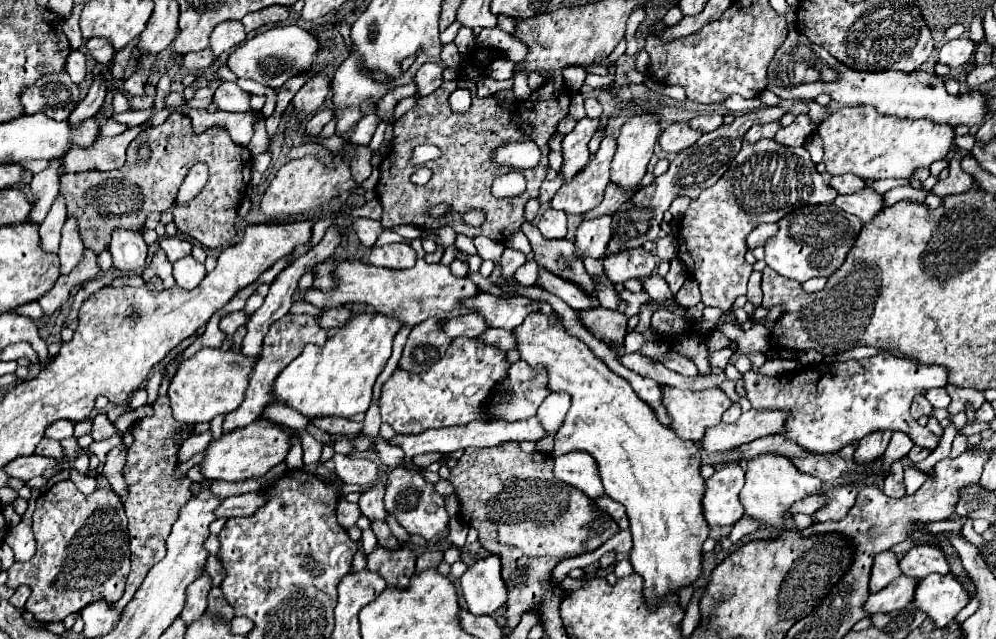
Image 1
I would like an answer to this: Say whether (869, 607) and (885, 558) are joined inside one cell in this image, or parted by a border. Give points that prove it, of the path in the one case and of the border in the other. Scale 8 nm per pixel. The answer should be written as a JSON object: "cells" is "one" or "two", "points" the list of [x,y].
{"cells":"two","points":[[869,594],[878,593],[878,591],[890,585],[892,581],[895,581],[903,574]]}

